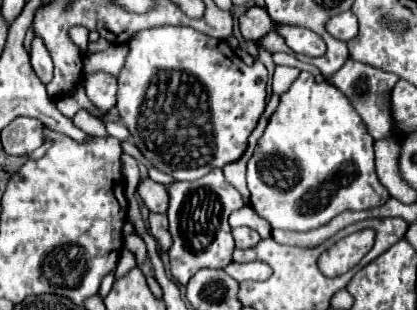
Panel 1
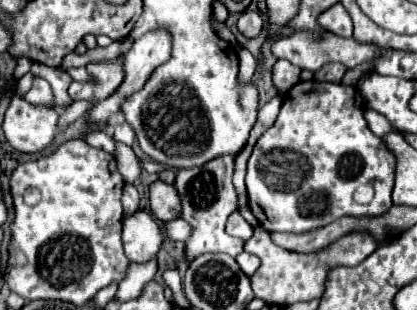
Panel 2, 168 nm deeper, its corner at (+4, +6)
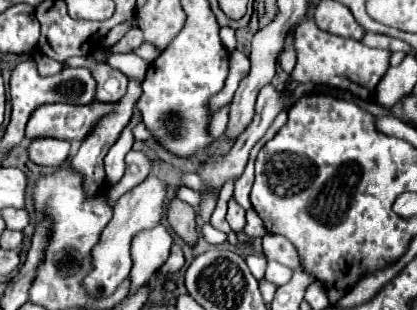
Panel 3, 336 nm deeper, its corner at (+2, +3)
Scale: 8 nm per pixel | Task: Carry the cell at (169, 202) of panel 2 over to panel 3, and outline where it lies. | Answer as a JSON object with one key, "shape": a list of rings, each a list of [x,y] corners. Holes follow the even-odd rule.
{"shape":[[[174,199],[170,203],[170,209],[168,209],[168,223],[174,229],[174,233],[184,239],[186,245],[190,245],[190,247],[198,245],[200,235],[198,235],[196,211],[188,203]]]}

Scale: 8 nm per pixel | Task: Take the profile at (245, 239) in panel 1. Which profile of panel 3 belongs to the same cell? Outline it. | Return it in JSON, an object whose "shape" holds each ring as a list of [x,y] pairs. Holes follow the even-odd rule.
{"shape":[[[230,199],[228,201],[228,215],[226,215],[226,219],[228,219],[228,223],[230,223],[230,229],[234,231],[234,233],[240,233],[242,231],[242,227],[244,227],[244,209],[234,201],[234,199]]]}

